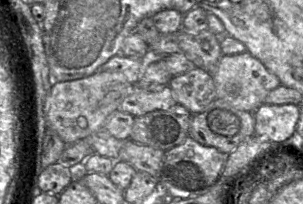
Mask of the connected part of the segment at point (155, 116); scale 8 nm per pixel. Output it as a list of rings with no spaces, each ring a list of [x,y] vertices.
[[[182,105],[168,110],[156,110],[135,117],[130,140],[138,144],[168,151],[188,137],[192,114]]]

